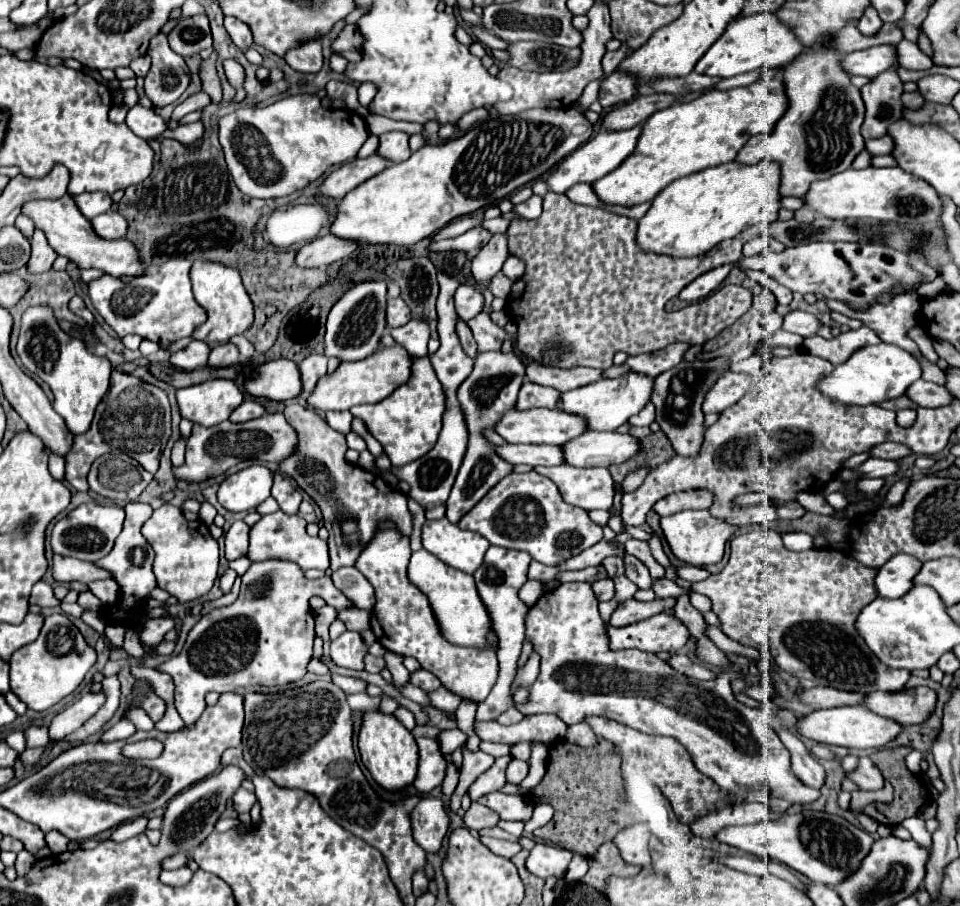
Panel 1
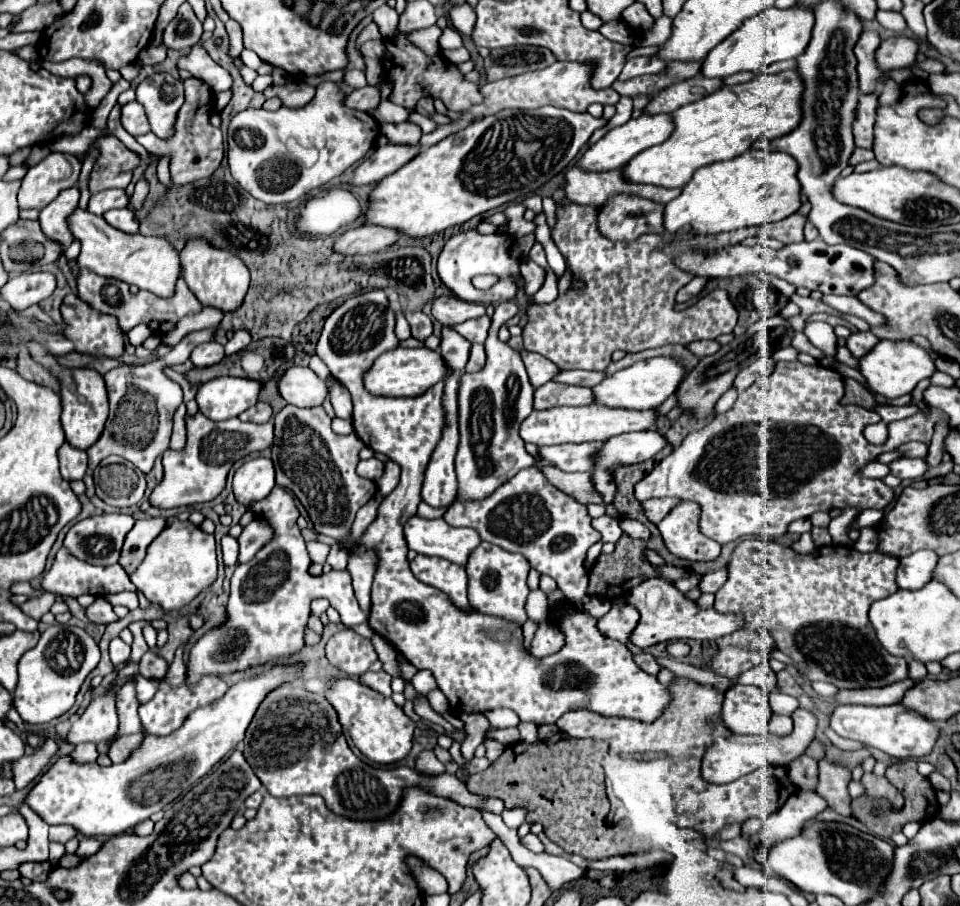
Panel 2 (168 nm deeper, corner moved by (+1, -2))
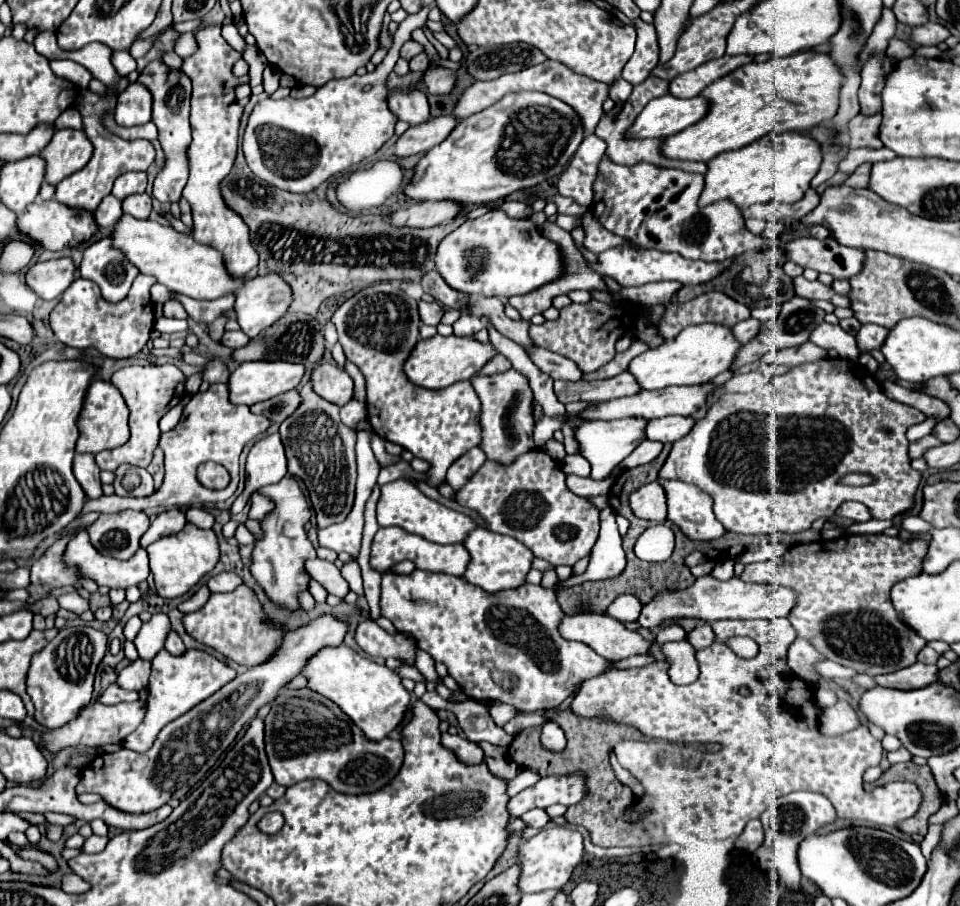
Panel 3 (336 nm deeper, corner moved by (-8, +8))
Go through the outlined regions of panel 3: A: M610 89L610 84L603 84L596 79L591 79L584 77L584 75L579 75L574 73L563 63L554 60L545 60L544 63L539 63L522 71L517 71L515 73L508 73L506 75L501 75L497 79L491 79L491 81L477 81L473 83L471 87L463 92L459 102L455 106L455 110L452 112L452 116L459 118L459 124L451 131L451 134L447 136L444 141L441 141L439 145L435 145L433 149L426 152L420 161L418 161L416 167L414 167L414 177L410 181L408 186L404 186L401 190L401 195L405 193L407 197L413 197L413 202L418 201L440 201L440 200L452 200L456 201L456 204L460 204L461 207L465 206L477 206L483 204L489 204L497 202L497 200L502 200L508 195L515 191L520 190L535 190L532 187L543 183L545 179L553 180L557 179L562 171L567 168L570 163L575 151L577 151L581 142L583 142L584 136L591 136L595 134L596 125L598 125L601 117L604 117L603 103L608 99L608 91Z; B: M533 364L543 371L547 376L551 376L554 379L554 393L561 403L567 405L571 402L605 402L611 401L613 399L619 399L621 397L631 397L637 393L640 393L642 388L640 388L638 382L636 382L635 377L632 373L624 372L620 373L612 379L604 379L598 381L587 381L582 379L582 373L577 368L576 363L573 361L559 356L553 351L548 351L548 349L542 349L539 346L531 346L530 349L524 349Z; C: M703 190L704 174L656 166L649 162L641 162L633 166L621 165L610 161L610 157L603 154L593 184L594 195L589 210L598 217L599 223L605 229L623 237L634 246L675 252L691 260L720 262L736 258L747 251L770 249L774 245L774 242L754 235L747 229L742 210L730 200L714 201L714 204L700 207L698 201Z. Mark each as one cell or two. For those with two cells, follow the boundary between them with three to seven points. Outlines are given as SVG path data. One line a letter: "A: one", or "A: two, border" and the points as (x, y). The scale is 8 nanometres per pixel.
A: two, border (459, 120), (482, 111), (513, 91), (537, 90), (566, 102), (581, 121), (584, 135)
B: two, border (581, 379), (573, 381), (554, 380)
C: one

